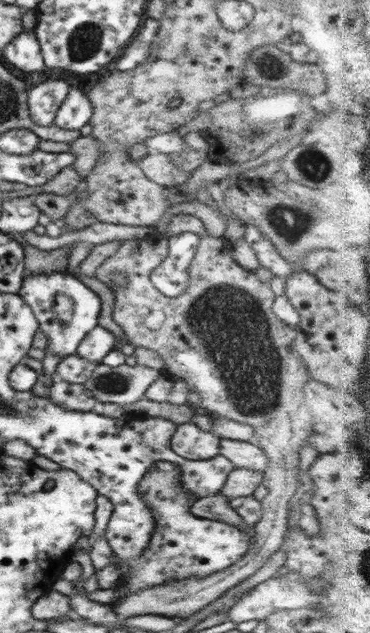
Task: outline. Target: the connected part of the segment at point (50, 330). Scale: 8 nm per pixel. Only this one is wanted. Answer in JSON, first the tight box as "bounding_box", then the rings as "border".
{"bounding_box":[18,271,101,358],"border":[[[67,271],[27,275],[18,294],[31,306],[31,312],[39,322],[39,332],[43,332],[48,338],[45,353],[53,352],[63,358],[75,354],[81,341],[97,325],[101,311],[99,295]]]}

